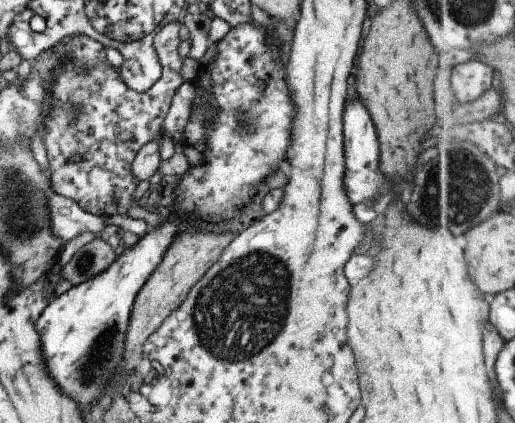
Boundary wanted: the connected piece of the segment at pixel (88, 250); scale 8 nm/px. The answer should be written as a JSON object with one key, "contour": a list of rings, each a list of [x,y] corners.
{"contour":[[[94,236],[89,243],[81,245],[75,251],[58,274],[61,275],[61,279],[74,286],[95,277],[103,269],[107,269],[107,265],[111,265],[111,261],[115,261],[115,257],[111,246]]]}

